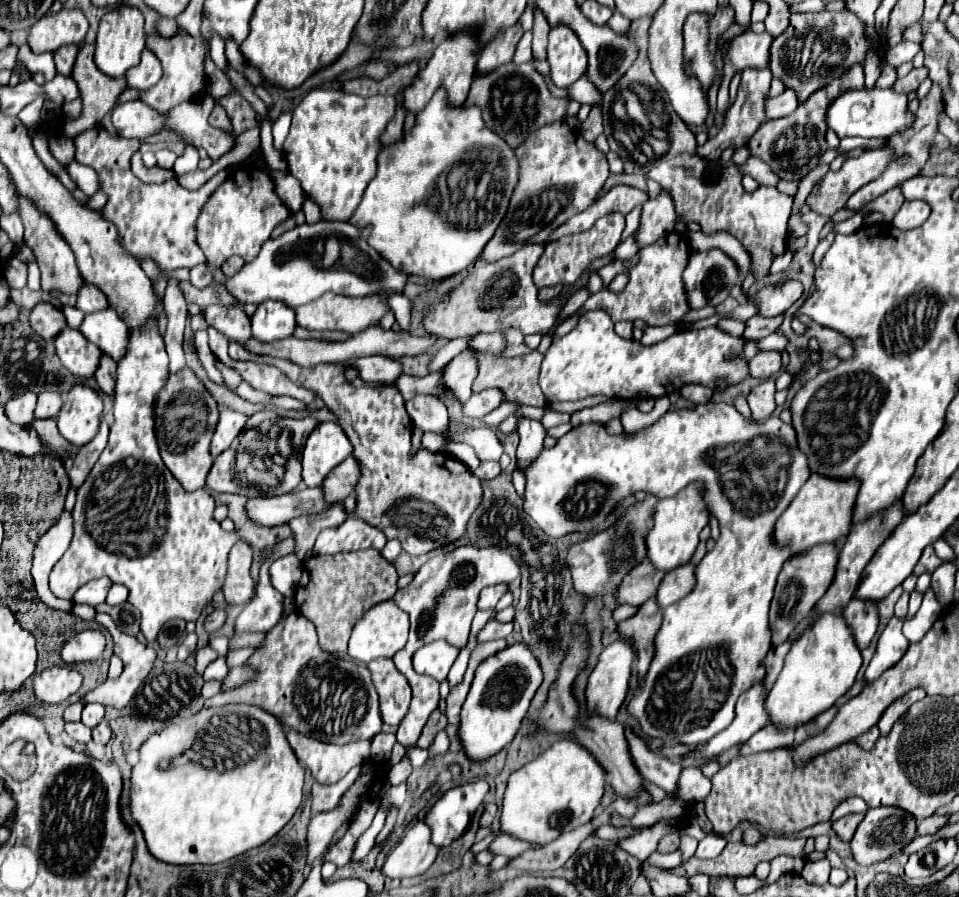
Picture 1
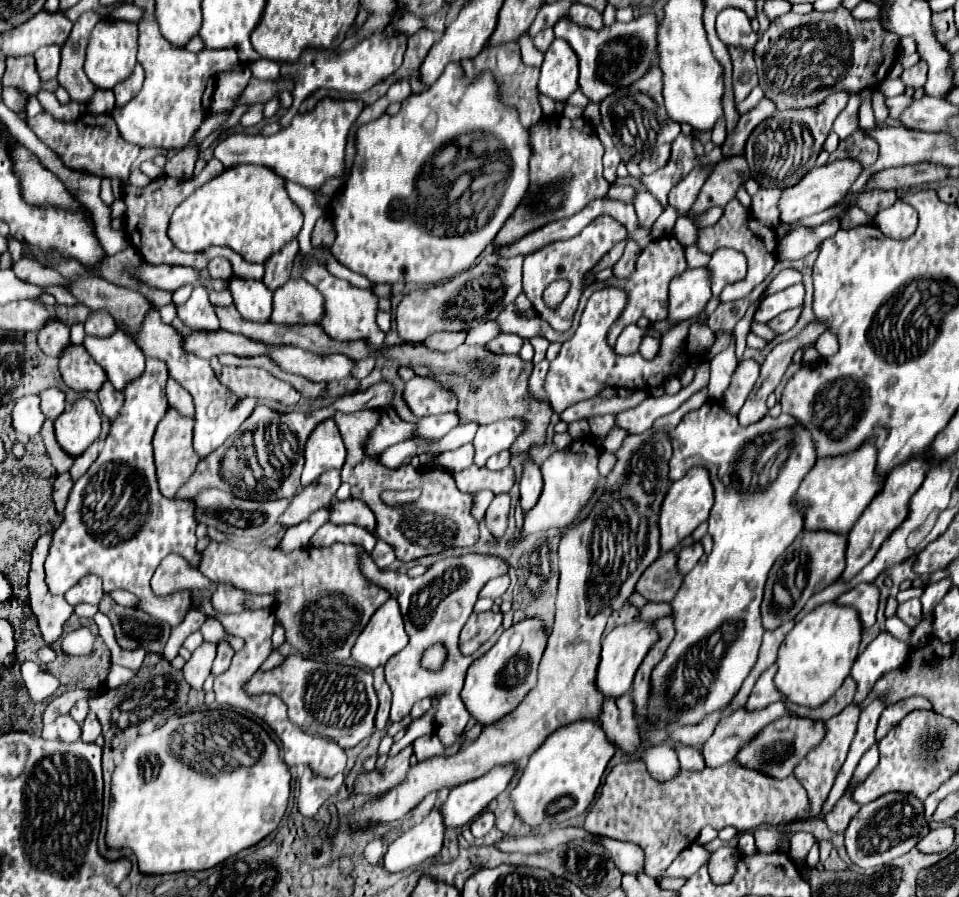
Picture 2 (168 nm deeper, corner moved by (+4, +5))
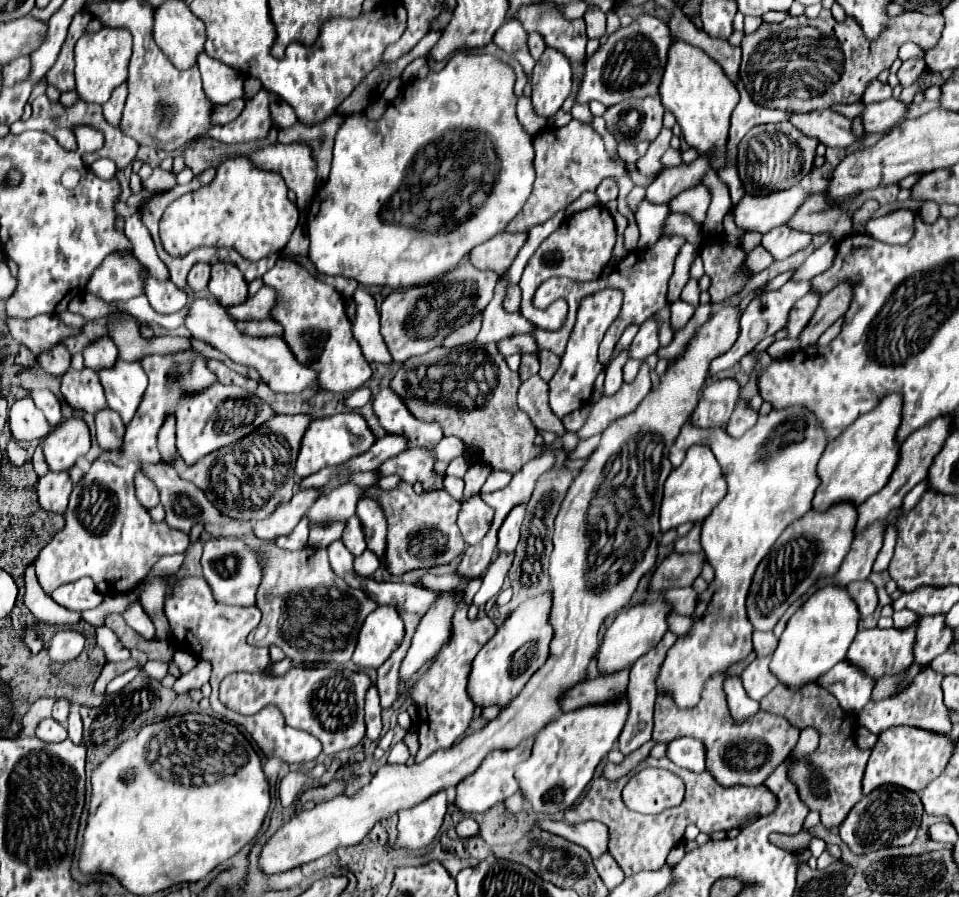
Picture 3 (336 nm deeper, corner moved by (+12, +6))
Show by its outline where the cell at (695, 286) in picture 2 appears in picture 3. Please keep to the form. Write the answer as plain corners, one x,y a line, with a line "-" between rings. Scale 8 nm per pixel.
652,315
648,321
644,321
644,325
640,325
640,331
630,345
632,359
640,361
640,359
646,359
648,355
652,355
660,347
658,333
660,333
660,321
656,319
656,315

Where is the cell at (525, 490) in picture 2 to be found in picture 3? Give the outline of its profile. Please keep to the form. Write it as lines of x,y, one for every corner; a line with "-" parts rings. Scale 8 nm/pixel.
526,503
512,507
506,521
502,523
502,527
498,531
498,549
500,551
512,551
516,547
516,543
520,539
520,527
526,517
526,507
528,507

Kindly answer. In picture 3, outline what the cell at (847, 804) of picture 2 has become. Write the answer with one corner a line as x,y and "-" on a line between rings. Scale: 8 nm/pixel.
778,683
762,701
760,709
786,717
794,727
814,727
820,731
818,749
802,761
796,761
790,767
790,779
796,783
800,797
804,803
820,813
820,821
824,827
838,827
850,809
862,799
860,783
866,769
866,761
870,751
860,751
856,747
856,719
852,719
838,703
836,697
820,687
818,683
808,683
804,691
788,691
782,683

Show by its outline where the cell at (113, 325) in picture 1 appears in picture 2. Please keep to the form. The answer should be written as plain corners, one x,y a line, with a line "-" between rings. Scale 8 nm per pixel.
120,330
110,338
86,336
84,348
104,368
108,380
118,392
124,392
124,388
144,372
144,354
138,344

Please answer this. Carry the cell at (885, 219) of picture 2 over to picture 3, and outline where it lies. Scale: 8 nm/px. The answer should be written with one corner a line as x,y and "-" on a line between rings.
896,209
866,223
868,235
888,245
904,245
914,235
914,213
910,209

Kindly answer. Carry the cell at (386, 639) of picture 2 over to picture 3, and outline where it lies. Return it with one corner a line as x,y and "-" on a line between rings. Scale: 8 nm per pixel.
380,605
362,625
352,661
360,669
378,669
380,663
384,663
384,659
388,659
388,655
392,655
392,651
400,645
402,637
404,623
400,615
392,607

